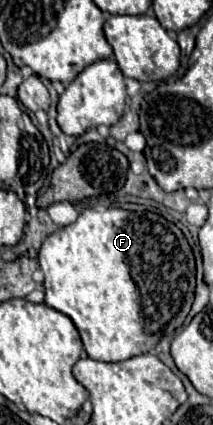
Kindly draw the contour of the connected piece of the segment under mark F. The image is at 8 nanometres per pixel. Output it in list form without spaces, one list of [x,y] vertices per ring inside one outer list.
[[[84,209],[72,225],[62,227],[42,243],[40,269],[44,273],[46,305],[74,321],[88,357],[98,361],[124,361],[150,353],[164,335],[182,327],[194,301],[196,265],[192,249],[174,223],[150,211]]]

